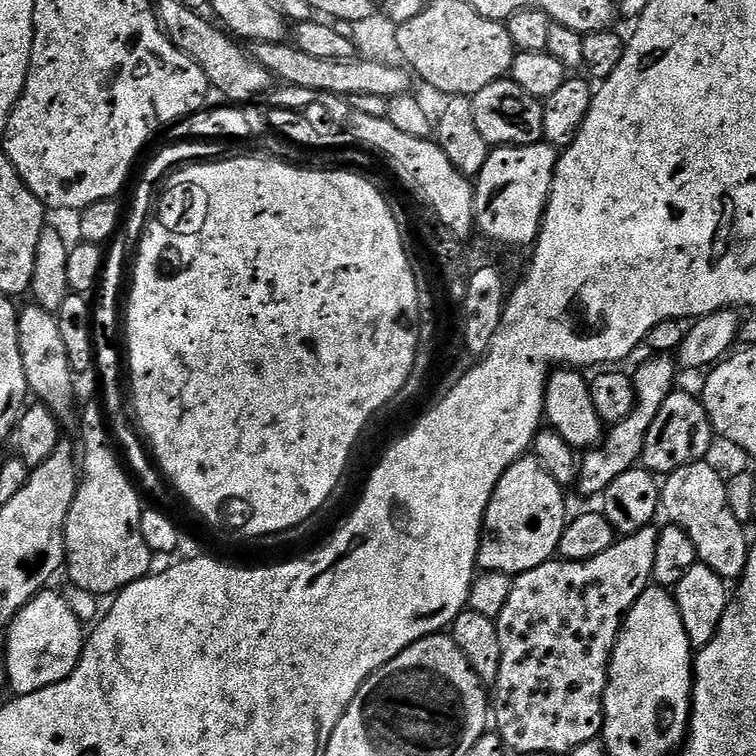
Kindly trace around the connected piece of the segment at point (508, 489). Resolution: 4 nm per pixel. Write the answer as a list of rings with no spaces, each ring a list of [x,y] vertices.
[[[525,454],[504,471],[498,486],[492,491],[484,515],[484,530],[480,534],[477,565],[485,572],[497,572],[513,578],[534,566],[542,566],[557,555],[564,526],[570,511],[564,505],[565,489],[560,487],[535,456]]]

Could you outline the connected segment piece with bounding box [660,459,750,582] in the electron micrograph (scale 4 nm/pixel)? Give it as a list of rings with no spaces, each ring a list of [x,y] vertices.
[[[707,459],[696,460],[693,464],[682,466],[682,470],[671,472],[663,481],[660,489],[660,506],[663,515],[668,515],[667,519],[671,523],[686,530],[686,534],[690,534],[690,540],[696,547],[697,561],[710,566],[710,570],[714,570],[714,574],[718,574],[724,580],[736,582],[746,570],[750,541],[744,533],[745,525],[738,518],[734,518],[734,510],[728,508],[728,485],[725,477],[723,475],[720,477],[719,470],[708,463]]]

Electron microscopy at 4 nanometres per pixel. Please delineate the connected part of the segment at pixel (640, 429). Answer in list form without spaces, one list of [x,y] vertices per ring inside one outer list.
[[[652,354],[649,357],[632,376],[636,391],[636,405],[632,413],[622,422],[611,425],[599,446],[588,448],[579,457],[580,473],[576,475],[574,488],[584,496],[599,497],[608,489],[610,482],[618,478],[618,474],[626,474],[626,470],[637,467],[642,454],[642,442],[646,442],[646,430],[650,430],[650,422],[654,422],[662,402],[666,402],[666,398],[677,387],[677,361],[668,354]]]

